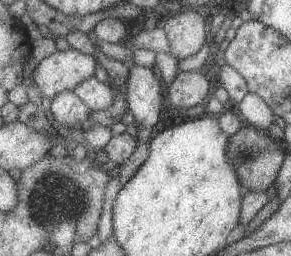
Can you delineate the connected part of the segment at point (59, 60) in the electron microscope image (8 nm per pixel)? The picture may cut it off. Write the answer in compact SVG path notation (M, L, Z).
M70 48L47 58L35 70L36 97L46 96L53 100L67 90L77 91L83 80L95 74L93 56L77 48Z

